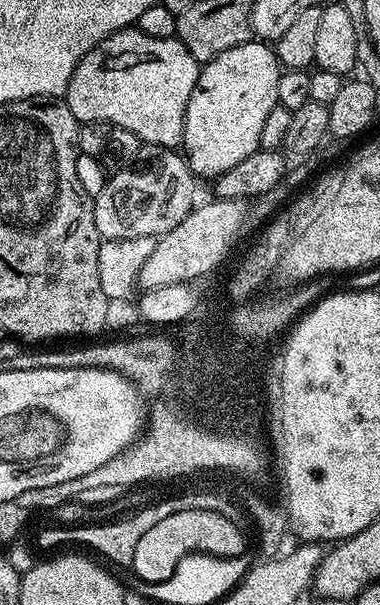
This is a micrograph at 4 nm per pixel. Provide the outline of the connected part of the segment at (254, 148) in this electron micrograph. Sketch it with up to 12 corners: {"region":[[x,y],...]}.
{"region":[[252,38],[201,65],[181,143],[195,177],[259,151],[277,51]]}

